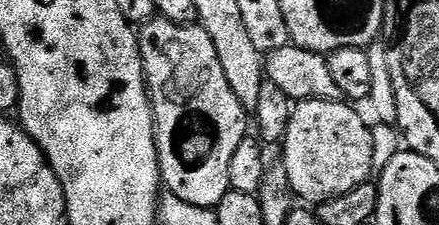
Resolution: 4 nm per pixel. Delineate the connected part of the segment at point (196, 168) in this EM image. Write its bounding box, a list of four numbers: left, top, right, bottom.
[138,17,249,209]

